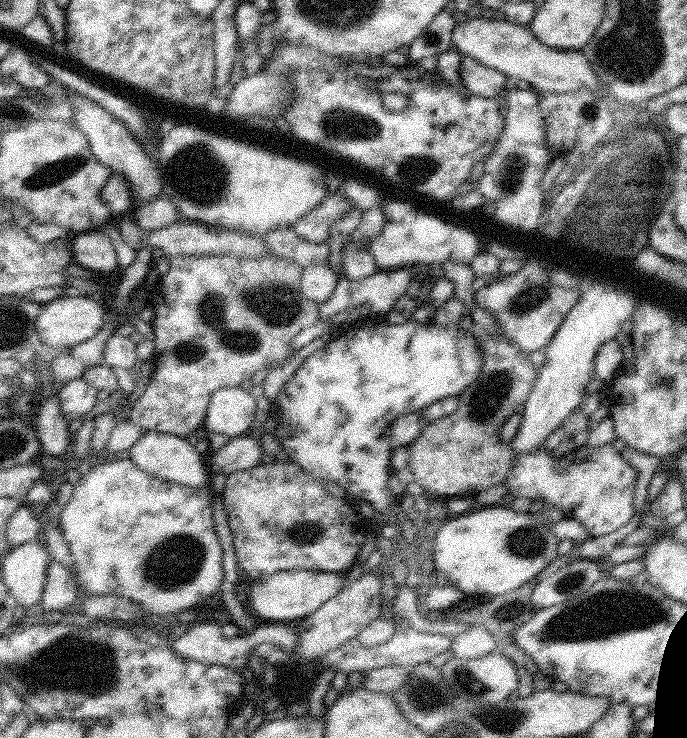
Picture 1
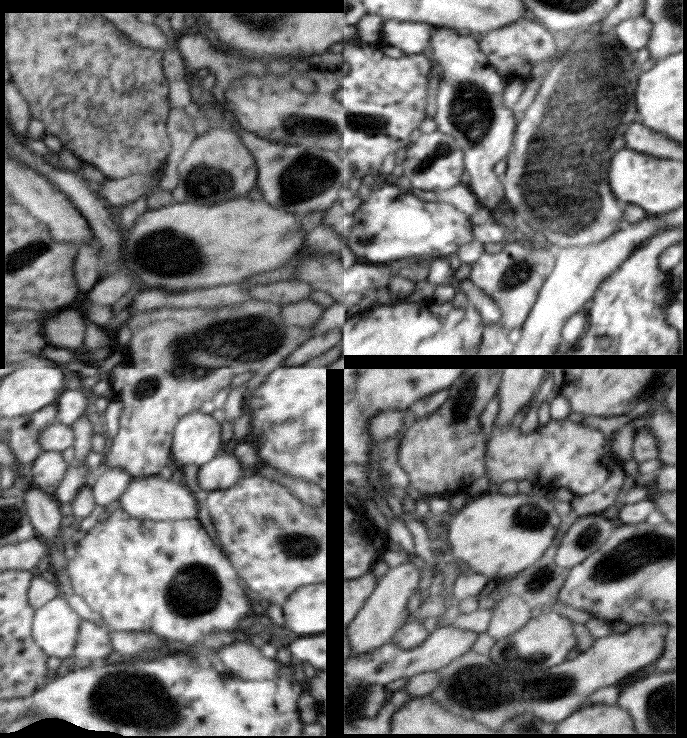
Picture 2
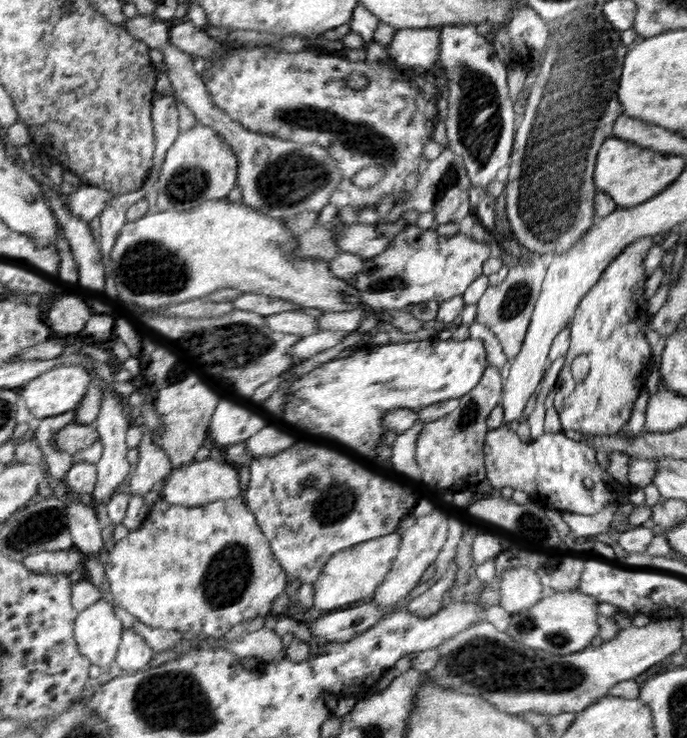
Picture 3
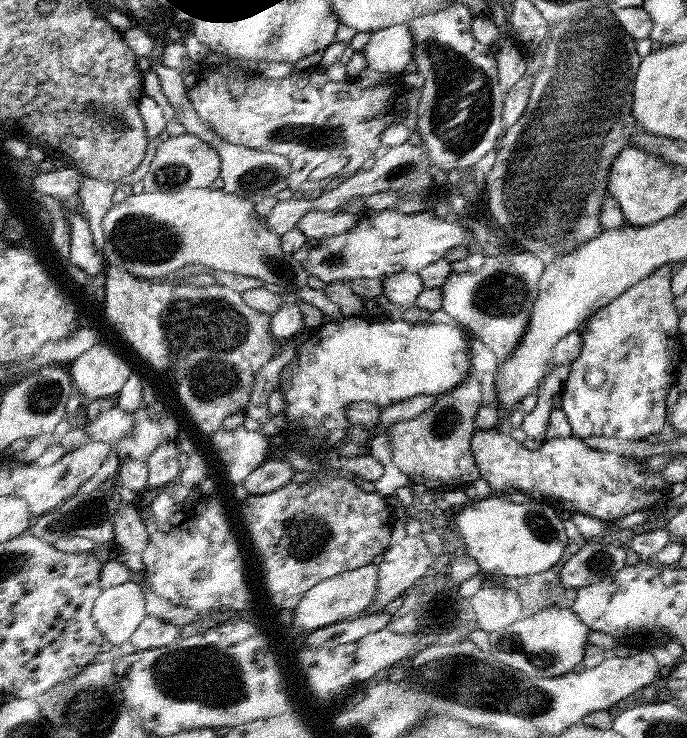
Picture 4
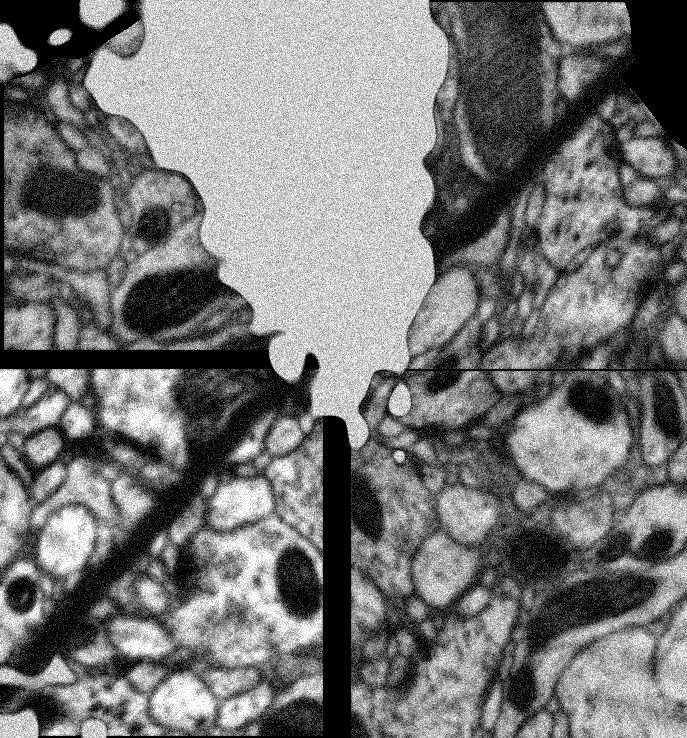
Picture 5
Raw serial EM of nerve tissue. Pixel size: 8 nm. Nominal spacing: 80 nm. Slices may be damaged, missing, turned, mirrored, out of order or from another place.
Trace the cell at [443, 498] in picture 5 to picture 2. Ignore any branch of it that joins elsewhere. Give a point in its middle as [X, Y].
[386, 613]

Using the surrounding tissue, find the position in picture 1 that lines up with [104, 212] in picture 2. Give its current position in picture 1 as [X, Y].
[147, 123]

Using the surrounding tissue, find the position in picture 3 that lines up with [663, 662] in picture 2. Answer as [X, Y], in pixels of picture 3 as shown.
[683, 656]

